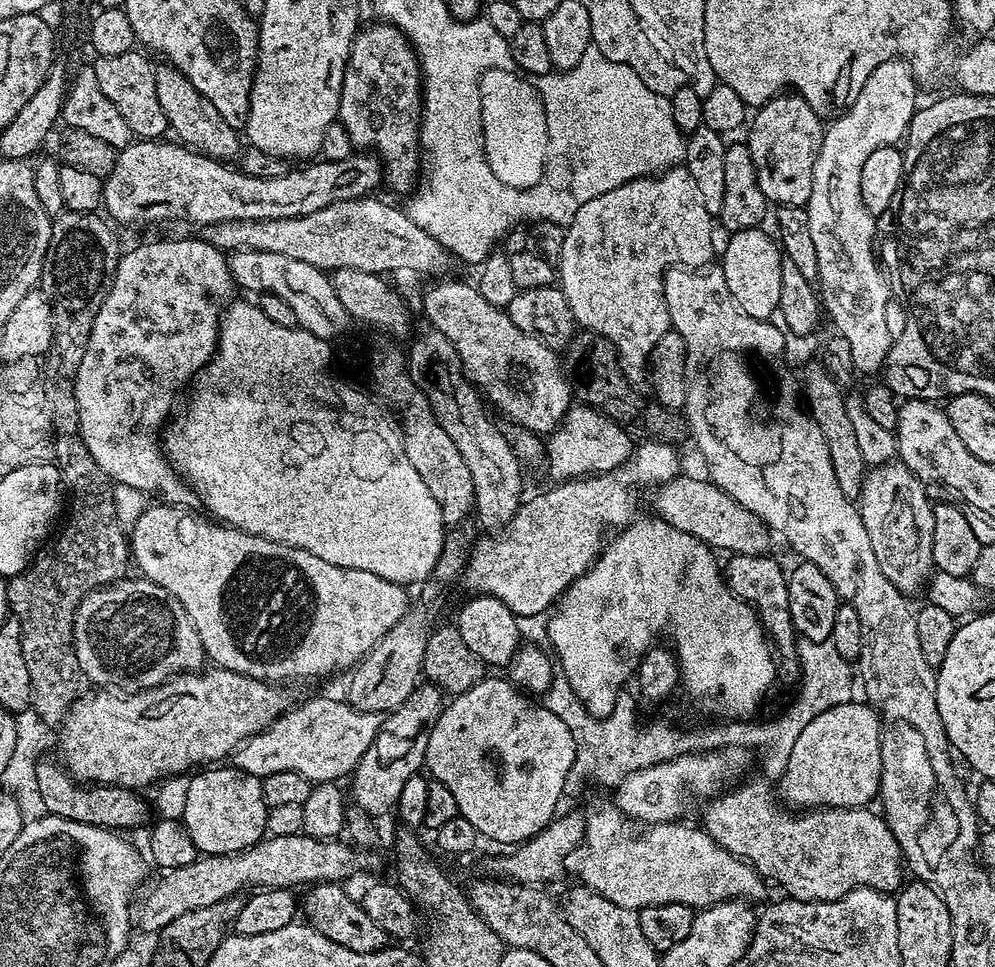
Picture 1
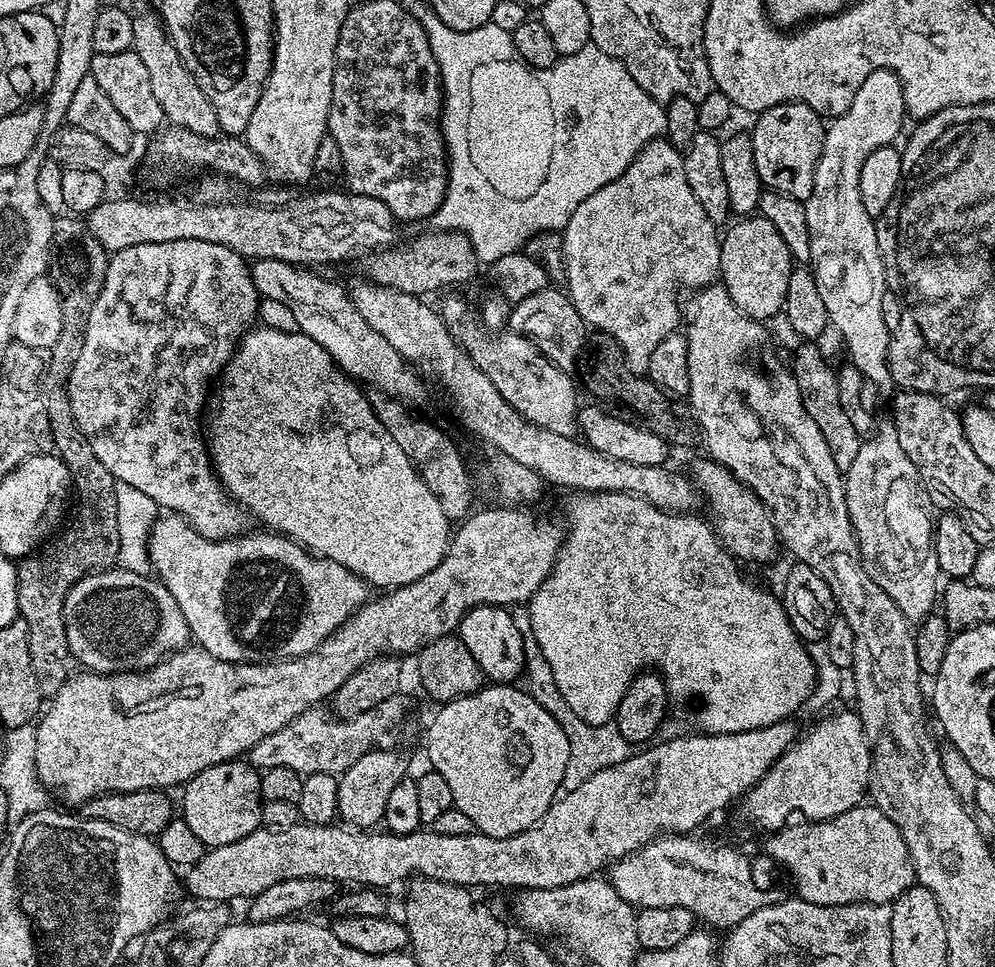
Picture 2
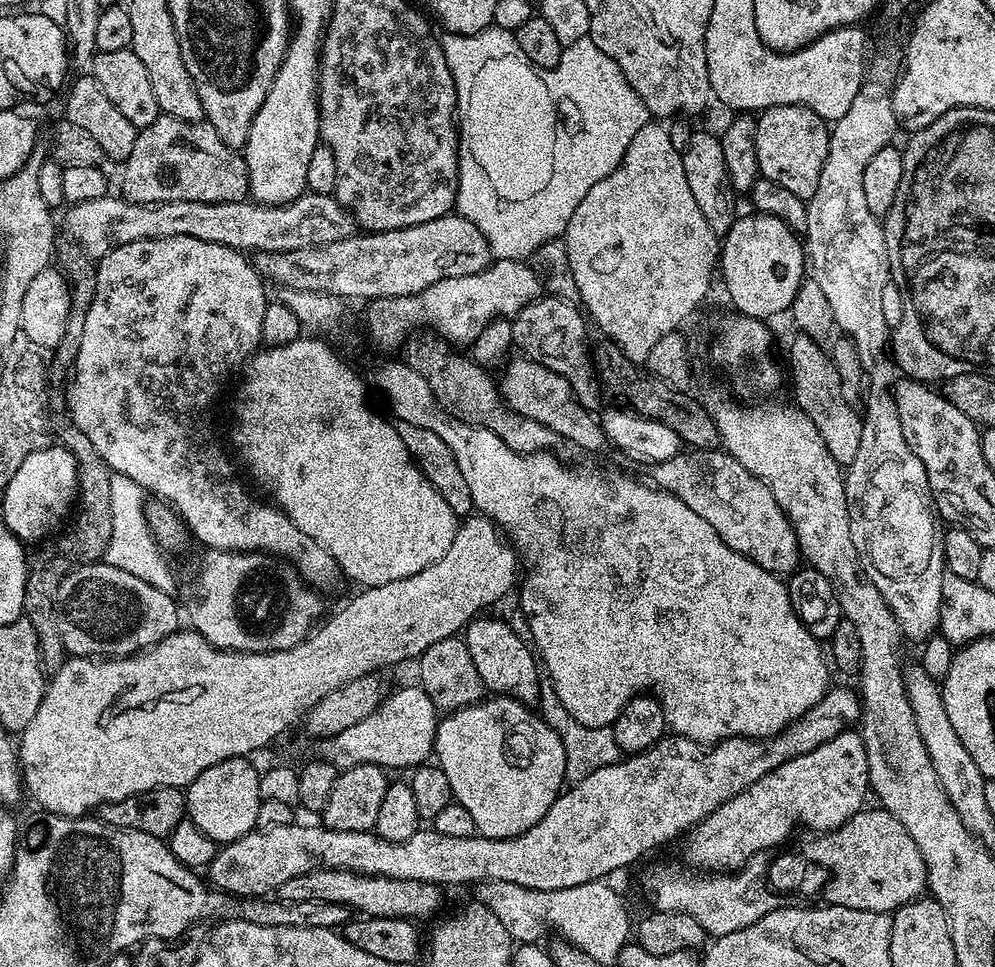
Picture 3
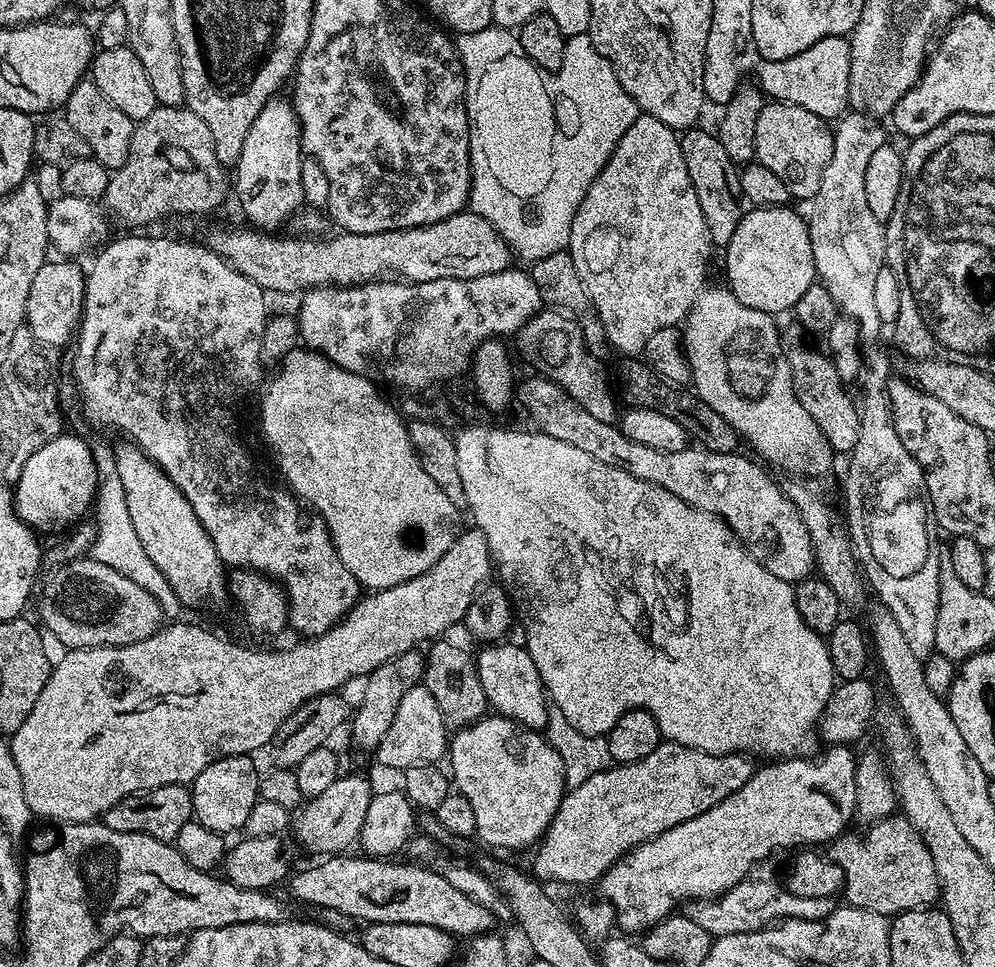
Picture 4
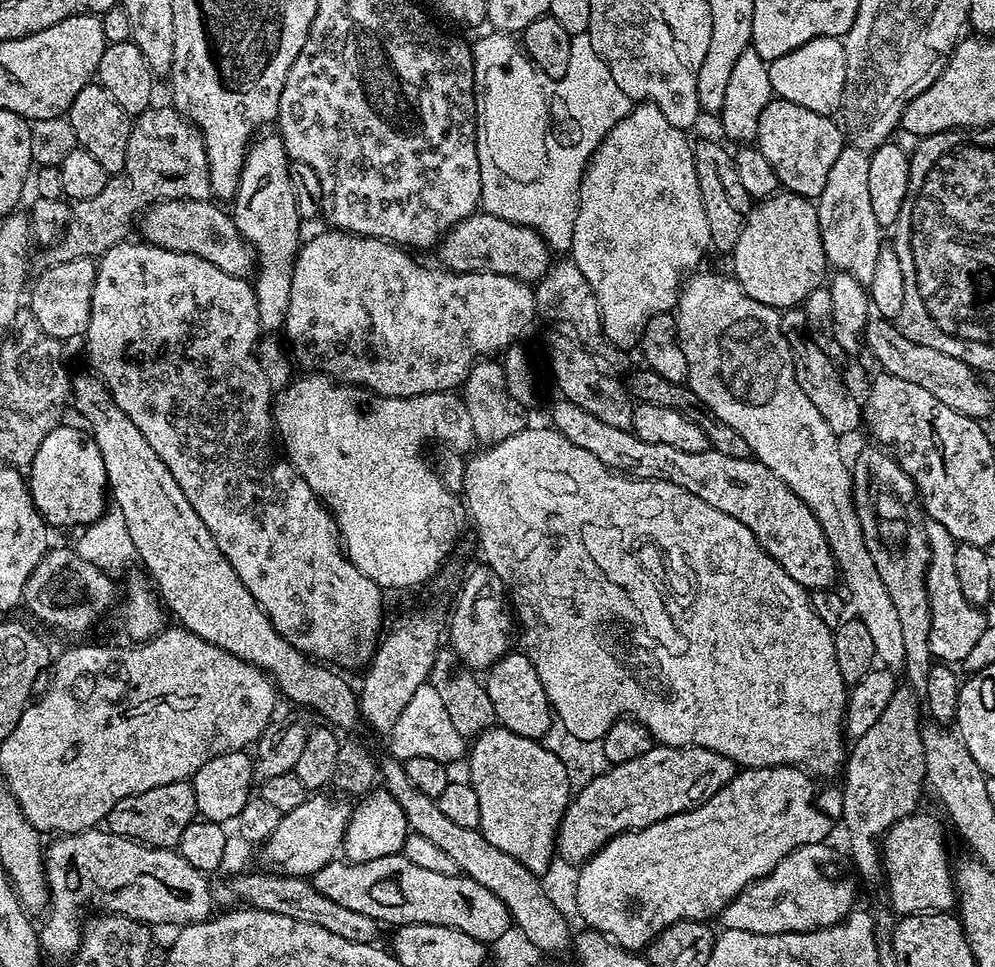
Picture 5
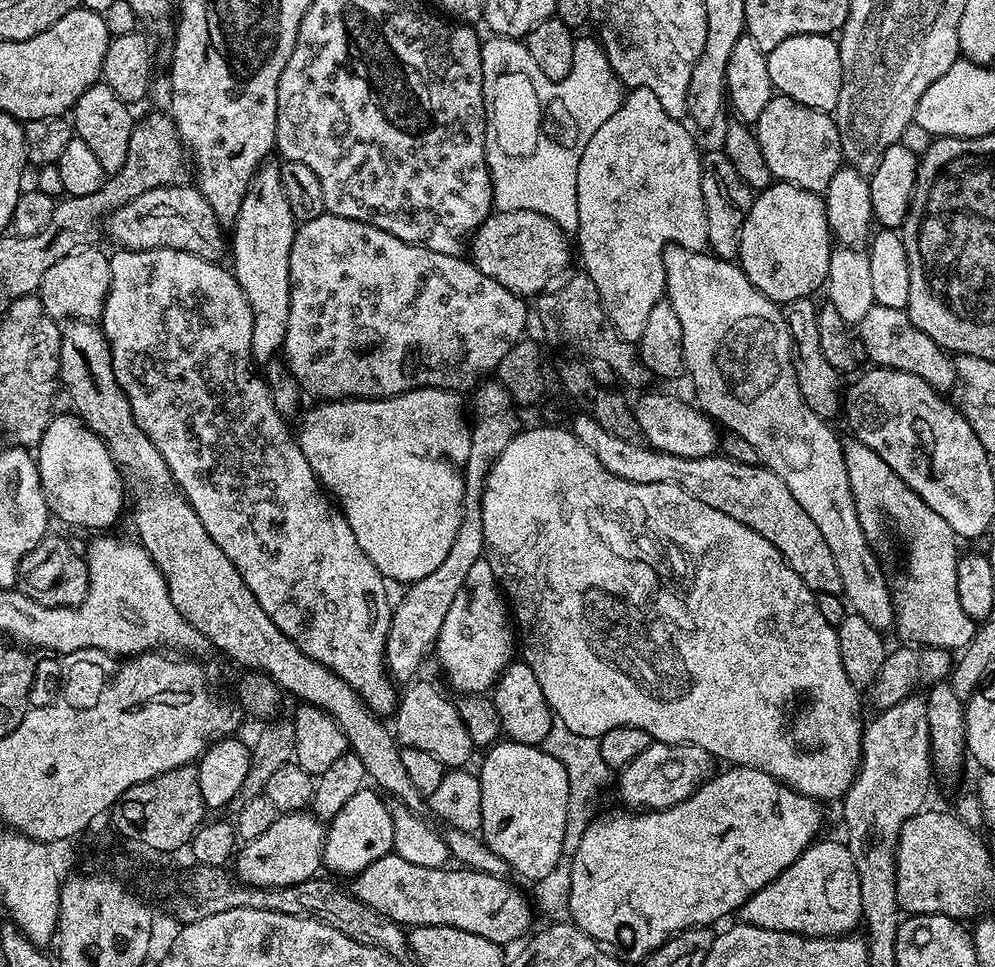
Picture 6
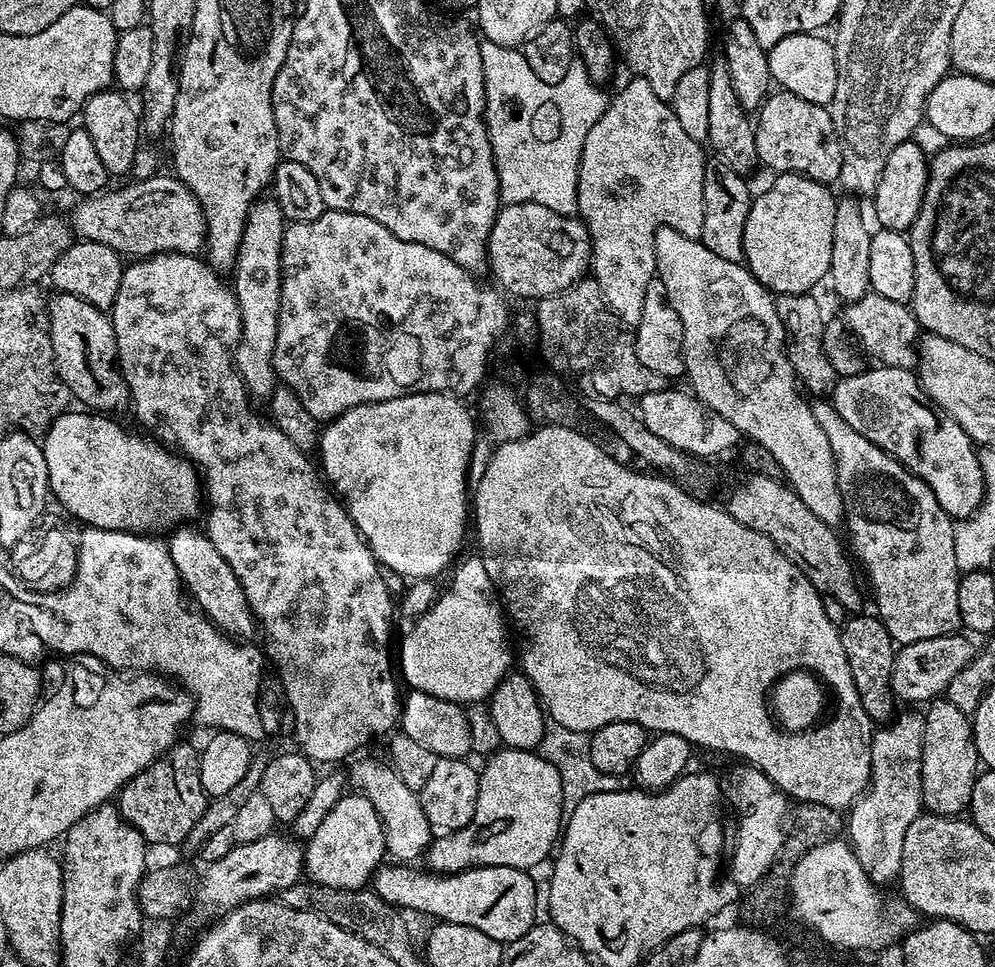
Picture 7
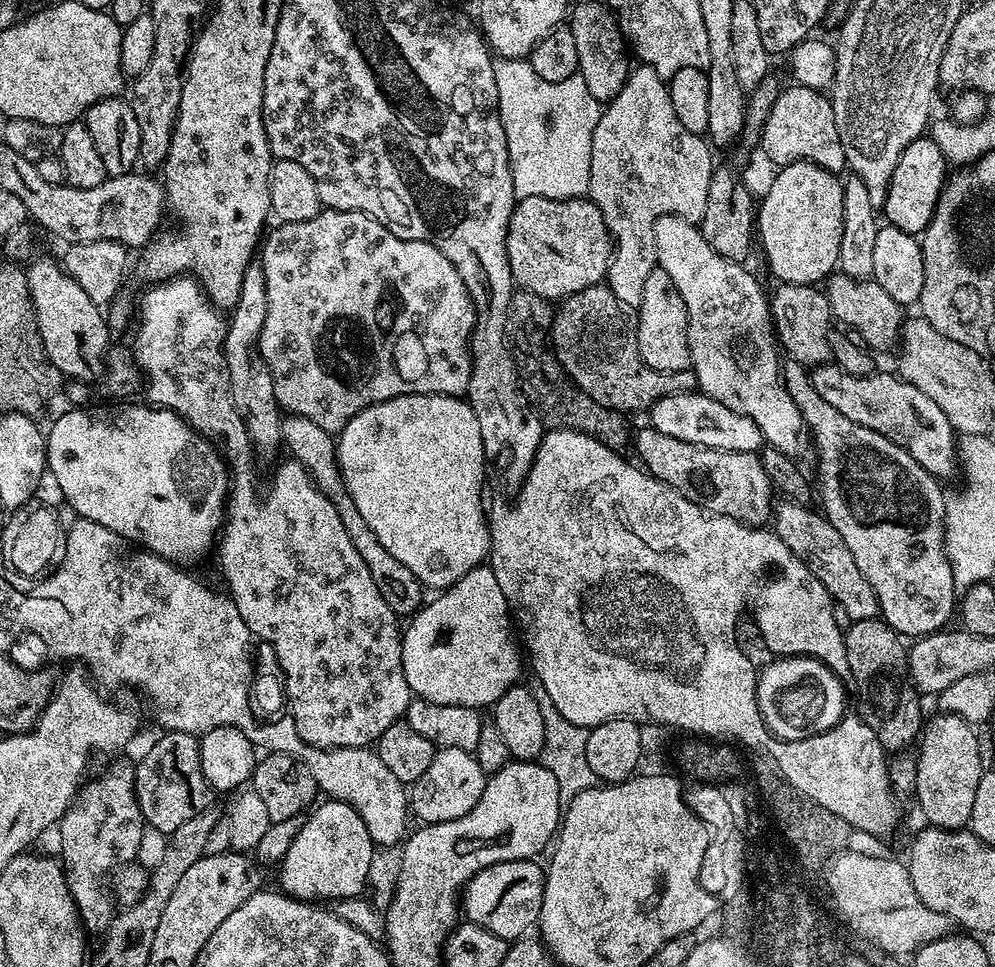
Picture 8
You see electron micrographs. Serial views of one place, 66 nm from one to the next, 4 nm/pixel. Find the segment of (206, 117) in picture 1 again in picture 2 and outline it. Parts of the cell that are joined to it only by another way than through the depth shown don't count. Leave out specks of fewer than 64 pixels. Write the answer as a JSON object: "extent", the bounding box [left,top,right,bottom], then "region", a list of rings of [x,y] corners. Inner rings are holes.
{"extent":[132,6,220,136],"region":[[[145,6],[139,13],[133,15],[134,22],[134,42],[132,51],[142,58],[146,65],[146,75],[150,78],[150,87],[154,89],[154,98],[158,98],[164,111],[164,119],[169,125],[194,130],[194,134],[203,136],[220,136],[220,123],[218,114],[206,98],[206,94],[198,86],[194,74],[186,70],[174,42],[168,37],[168,31],[164,29],[164,21],[160,18],[160,13],[151,7]]]}

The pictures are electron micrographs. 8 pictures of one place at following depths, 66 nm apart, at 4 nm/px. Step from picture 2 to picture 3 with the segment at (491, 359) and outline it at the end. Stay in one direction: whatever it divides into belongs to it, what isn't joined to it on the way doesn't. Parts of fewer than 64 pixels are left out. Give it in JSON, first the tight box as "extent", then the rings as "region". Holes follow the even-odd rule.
{"extent":[498,354,606,452],"region":[[[523,354],[518,358],[509,359],[498,376],[498,387],[504,401],[518,414],[526,414],[526,418],[534,418],[534,422],[542,422],[554,434],[558,434],[561,441],[577,444],[584,452],[600,452],[606,447],[604,426],[599,419],[596,420],[589,409],[584,408],[572,395],[572,388],[554,370],[547,368],[535,358]]]}

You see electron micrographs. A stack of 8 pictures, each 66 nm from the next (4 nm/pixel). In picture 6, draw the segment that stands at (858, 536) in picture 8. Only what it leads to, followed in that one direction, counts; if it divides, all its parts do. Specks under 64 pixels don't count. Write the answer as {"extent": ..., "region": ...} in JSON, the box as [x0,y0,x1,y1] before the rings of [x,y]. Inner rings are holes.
{"extent":[844,442,978,650],"region":[[[859,442],[844,444],[844,461],[846,462],[846,474],[850,478],[850,490],[854,496],[854,506],[858,512],[858,522],[862,522],[862,530],[868,535],[869,541],[876,542],[876,539],[883,534],[887,528],[893,528],[898,535],[904,539],[908,547],[908,569],[904,572],[904,588],[895,589],[894,605],[896,607],[896,623],[894,632],[901,636],[901,641],[912,646],[923,646],[925,648],[946,648],[949,650],[963,650],[974,638],[978,627],[977,621],[970,619],[962,610],[958,602],[958,574],[956,573],[956,562],[958,551],[956,543],[958,537],[954,530],[950,530],[950,522],[946,518],[934,514],[926,502],[870,446]]]}

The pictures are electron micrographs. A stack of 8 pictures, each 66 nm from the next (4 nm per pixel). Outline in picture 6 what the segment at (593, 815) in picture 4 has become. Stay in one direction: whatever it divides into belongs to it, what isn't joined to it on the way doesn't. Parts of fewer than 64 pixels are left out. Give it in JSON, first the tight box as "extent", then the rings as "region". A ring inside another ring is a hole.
{"extent":[619,742,714,810],"region":[[[653,742],[634,762],[619,769],[621,805],[632,810],[669,808],[688,800],[713,775],[714,758],[702,746],[693,744],[657,744]]]}

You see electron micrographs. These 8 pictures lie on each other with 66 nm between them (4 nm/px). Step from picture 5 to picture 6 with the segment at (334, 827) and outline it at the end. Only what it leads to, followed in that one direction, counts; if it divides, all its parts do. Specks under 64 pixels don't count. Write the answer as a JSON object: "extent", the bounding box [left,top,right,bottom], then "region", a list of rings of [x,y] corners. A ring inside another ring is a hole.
{"extent":[234,810,325,888],"region":[[[301,810],[277,815],[274,826],[269,826],[262,834],[258,834],[258,838],[243,841],[234,860],[235,879],[239,883],[259,888],[294,886],[298,882],[313,879],[319,873],[316,871],[321,871],[322,868],[325,831],[325,825],[311,811]]]}

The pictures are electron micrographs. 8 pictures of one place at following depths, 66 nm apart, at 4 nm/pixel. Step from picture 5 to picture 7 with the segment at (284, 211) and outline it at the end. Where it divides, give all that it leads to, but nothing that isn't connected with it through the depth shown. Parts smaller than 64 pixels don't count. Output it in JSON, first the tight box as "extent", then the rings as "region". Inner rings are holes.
{"extent":[234,198,286,402],"region":[[[275,198],[255,200],[242,230],[240,252],[236,255],[234,291],[242,318],[242,330],[238,346],[234,350],[236,369],[244,383],[244,389],[253,401],[267,402],[278,387],[272,351],[278,336],[280,313],[280,255],[286,221]]]}

